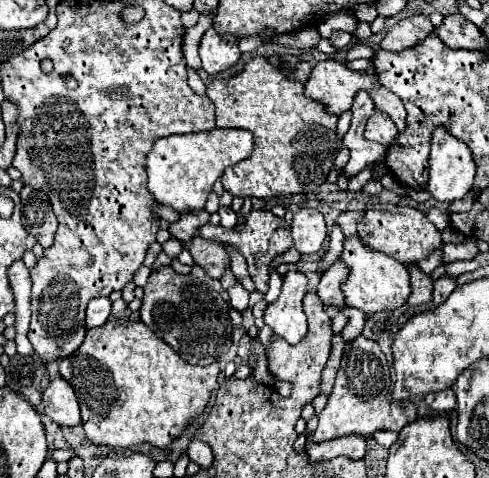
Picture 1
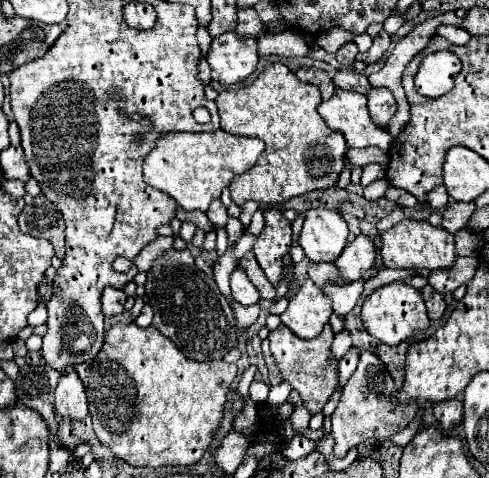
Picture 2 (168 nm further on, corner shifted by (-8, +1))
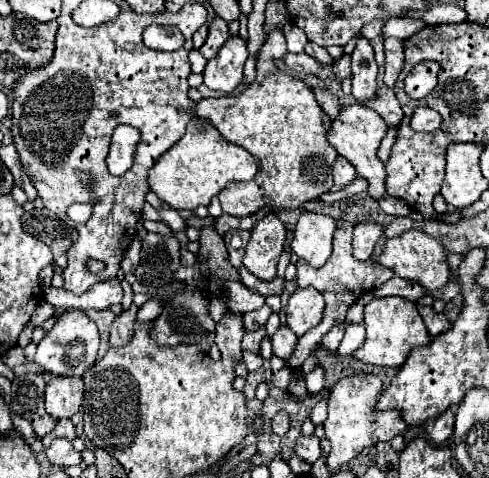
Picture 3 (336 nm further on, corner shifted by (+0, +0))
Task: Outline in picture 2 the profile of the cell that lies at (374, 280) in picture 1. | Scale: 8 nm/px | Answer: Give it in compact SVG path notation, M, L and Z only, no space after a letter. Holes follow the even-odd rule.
M392 282L374 290L362 304L362 320L364 320L364 328L378 342L384 342L390 346L396 346L402 340L414 340L416 330L428 328L428 316L426 316L422 294L404 282Z

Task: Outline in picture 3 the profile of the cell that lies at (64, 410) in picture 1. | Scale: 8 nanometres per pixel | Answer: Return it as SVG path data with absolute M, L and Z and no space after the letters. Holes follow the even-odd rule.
M52 377L46 383L46 413L52 415L52 419L70 419L78 413L80 401L84 395L84 383L80 377Z

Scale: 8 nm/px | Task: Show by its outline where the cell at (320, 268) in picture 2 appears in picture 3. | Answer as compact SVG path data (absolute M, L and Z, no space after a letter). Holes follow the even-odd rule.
M338 219L336 221L336 241L334 241L334 253L332 257L328 259L328 265L324 265L322 269L312 269L306 261L298 261L296 269L296 283L298 287L314 287L316 291L320 291L326 299L326 309L324 309L324 319L322 323L316 327L316 329L310 329L304 337L298 339L296 348L292 357L287 361L287 365L291 367L293 371L296 371L302 366L303 362L309 357L309 355L316 350L316 347L320 345L322 337L326 335L326 331L336 323L336 321L344 321L346 317L346 311L348 307L366 291L370 289L376 289L380 287L382 283L386 283L388 279L394 277L394 273L390 269L386 269L384 265L380 265L378 261L358 261L354 255L352 255L352 231L354 231L354 225L350 221L342 221Z

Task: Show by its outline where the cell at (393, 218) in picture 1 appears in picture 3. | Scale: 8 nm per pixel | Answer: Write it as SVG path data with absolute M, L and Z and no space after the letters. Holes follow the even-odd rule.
M414 229L406 231L400 237L388 239L386 247L384 247L384 253L378 257L378 263L392 269L402 279L420 283L428 291L444 287L450 279L450 271L448 271L448 265L446 265L446 253L444 253L440 241L436 241L434 237L430 237L422 231L414 231Z

